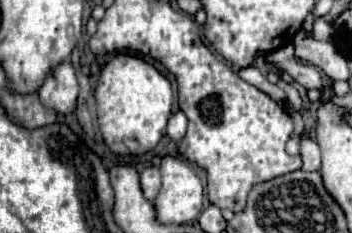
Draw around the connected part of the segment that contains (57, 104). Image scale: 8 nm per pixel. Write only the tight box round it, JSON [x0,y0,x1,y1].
[38,62,78,114]

